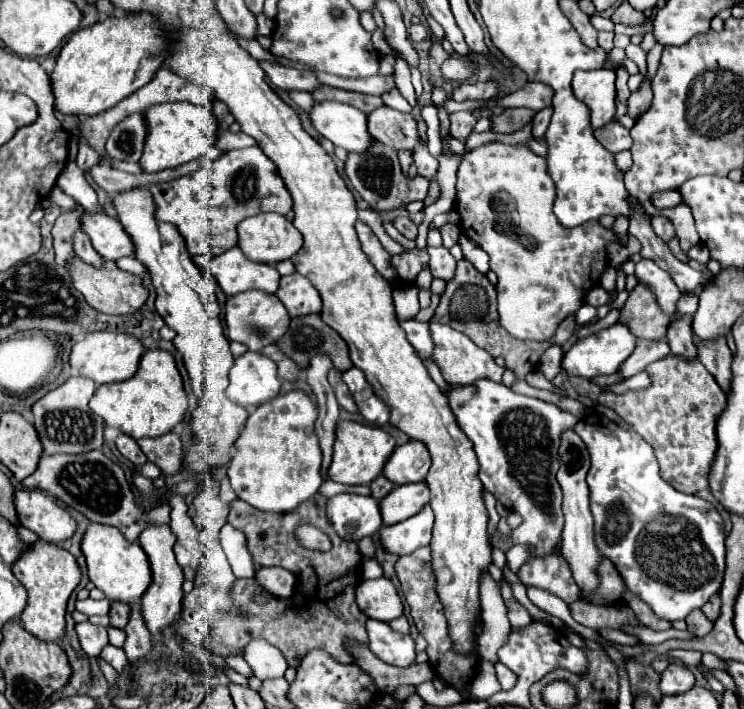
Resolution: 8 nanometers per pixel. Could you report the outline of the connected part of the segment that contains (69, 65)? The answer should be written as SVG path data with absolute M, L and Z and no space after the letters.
M146 13L116 15L116 17L106 19L106 21L96 23L92 27L80 29L74 35L70 35L70 39L66 41L66 45L62 47L62 51L56 59L54 71L50 73L56 109L60 113L72 115L72 117L100 115L100 113L112 109L122 99L126 99L128 95L132 95L136 89L150 83L154 73L162 67L162 59L166 55L168 55L168 47L164 43L164 35L162 35L156 19L152 15L146 15Z

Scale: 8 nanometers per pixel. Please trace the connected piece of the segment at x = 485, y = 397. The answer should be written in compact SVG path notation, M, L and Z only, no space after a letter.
M488 379L476 381L472 387L454 387L448 393L448 401L452 407L452 413L456 415L456 421L460 429L466 433L466 437L472 441L476 457L478 457L478 477L498 501L502 501L510 511L516 511L522 515L522 525L512 531L510 539L494 535L492 545L506 551L508 547L522 543L530 547L532 557L542 557L550 553L560 553L558 543L562 543L562 491L556 481L558 473L558 447L560 447L560 433L566 429L572 429L578 419L570 413L560 411L556 405L518 395L506 385L498 385Z

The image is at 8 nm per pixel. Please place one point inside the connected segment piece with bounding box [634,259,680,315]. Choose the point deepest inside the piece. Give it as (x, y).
(647, 271)

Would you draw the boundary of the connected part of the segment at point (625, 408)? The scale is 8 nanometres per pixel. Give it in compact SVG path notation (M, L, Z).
M668 355L650 363L646 373L652 379L650 387L626 395L598 395L598 405L616 411L652 445L666 483L682 493L698 493L708 487L706 475L716 451L716 417L726 407L727 394L696 357L678 359L678 355Z

